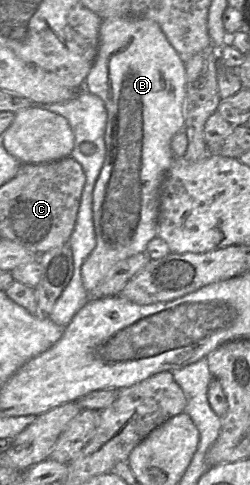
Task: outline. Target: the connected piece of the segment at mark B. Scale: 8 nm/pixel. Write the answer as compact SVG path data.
M110 17L102 19L97 56L83 87L100 97L107 110L106 155L93 191L96 246L81 267L83 286L89 293L117 262L145 252L148 242L158 235L161 186L175 158L171 140L185 126L185 62L157 22L142 17Z

